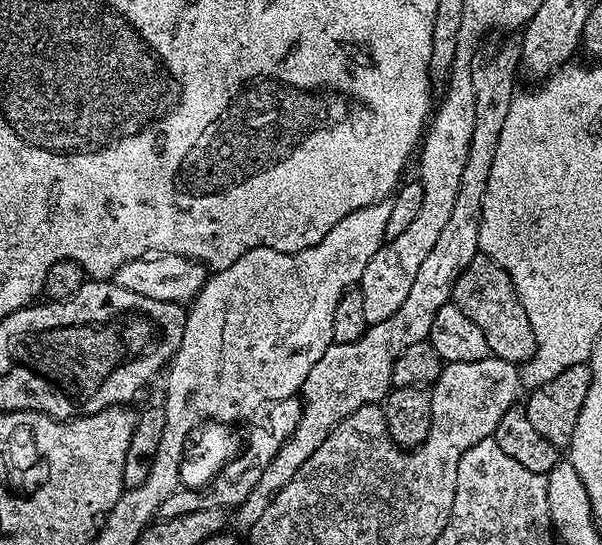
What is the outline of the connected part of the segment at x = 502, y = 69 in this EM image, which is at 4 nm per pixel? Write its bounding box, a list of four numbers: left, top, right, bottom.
[235,42,521,528]

